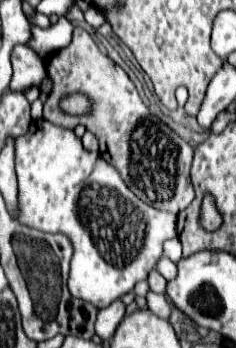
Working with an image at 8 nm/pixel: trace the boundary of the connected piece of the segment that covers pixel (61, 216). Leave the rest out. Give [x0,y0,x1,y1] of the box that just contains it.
[16,121,176,307]

